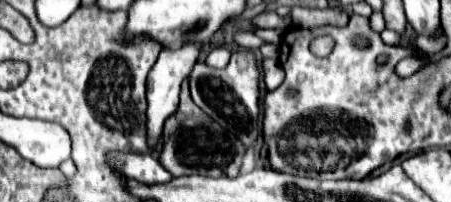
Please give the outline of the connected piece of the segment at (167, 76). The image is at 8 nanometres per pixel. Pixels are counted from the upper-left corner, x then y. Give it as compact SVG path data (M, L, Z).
M186 44L186 48L178 48L174 52L170 52L168 48L160 52L156 64L152 66L150 74L148 74L148 142L152 146L152 154L156 154L154 146L158 142L158 138L162 136L162 126L164 120L168 116L174 114L174 110L178 108L178 92L180 92L180 84L182 80L190 74L190 68L194 68L194 64L198 62L202 44Z

